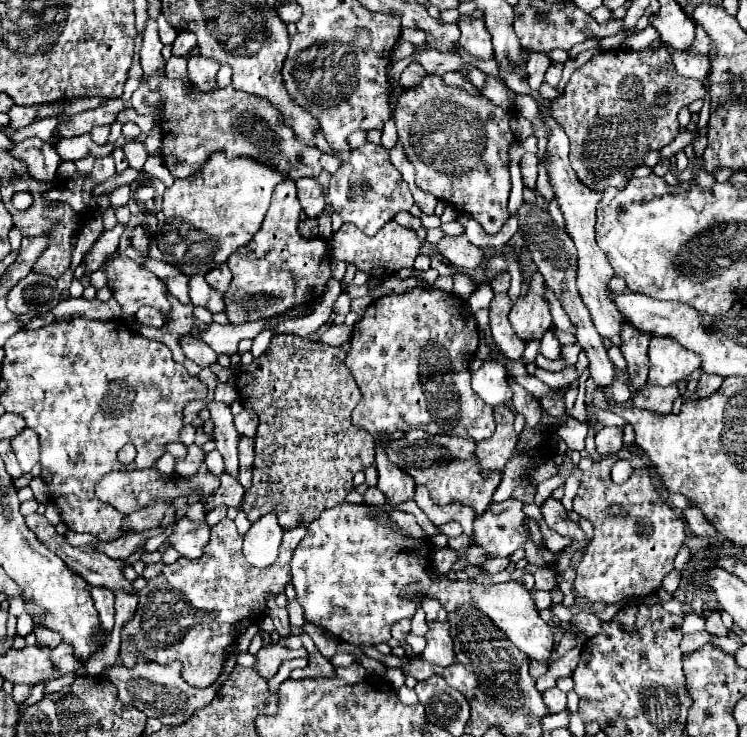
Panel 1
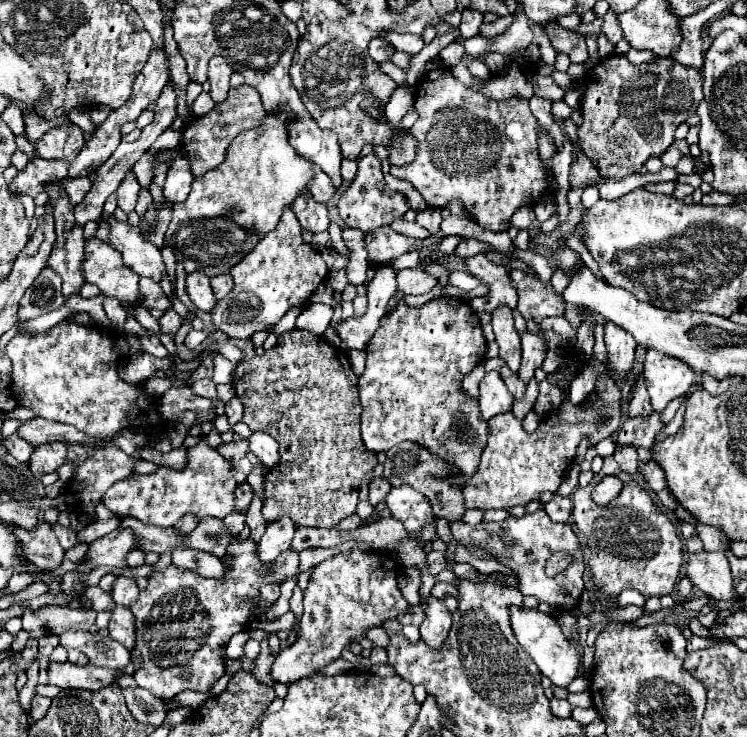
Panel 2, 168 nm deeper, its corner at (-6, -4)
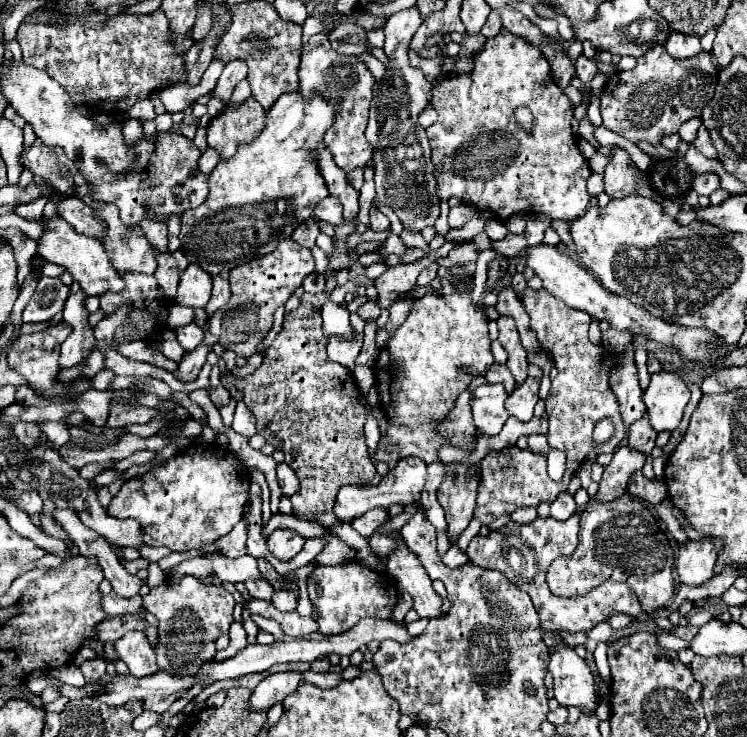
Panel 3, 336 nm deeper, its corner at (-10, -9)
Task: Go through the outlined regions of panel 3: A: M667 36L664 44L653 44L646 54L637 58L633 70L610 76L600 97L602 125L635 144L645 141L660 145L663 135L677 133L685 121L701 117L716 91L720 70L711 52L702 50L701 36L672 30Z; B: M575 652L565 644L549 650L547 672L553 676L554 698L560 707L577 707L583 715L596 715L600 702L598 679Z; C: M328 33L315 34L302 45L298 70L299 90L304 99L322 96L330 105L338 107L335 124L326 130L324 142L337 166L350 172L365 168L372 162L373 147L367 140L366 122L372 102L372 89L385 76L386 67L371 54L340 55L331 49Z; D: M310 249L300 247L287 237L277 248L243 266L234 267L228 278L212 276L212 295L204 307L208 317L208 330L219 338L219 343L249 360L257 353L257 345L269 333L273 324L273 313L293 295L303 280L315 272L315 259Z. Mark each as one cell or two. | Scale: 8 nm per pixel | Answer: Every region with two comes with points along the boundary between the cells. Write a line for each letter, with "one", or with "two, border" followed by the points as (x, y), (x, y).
A: two, border (664, 44), (667, 52), (675, 58), (693, 57), (701, 49)
B: one
C: two, border (355, 56), (364, 64), (376, 81)
D: two, border (228, 278), (229, 297), (227, 302), (208, 318)

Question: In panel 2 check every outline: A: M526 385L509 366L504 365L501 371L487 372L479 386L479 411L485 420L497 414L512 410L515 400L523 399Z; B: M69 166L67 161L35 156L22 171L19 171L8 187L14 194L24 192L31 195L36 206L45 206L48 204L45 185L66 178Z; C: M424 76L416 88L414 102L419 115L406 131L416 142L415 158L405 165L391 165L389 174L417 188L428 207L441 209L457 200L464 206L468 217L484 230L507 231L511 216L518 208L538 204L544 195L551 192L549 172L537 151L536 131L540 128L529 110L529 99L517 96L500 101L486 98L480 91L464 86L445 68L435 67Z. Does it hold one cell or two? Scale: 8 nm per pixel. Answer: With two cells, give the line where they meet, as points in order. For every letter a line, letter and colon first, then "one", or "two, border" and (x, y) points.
A: two, border (499, 371), (498, 373), (508, 391), (516, 399)
B: one
C: one

